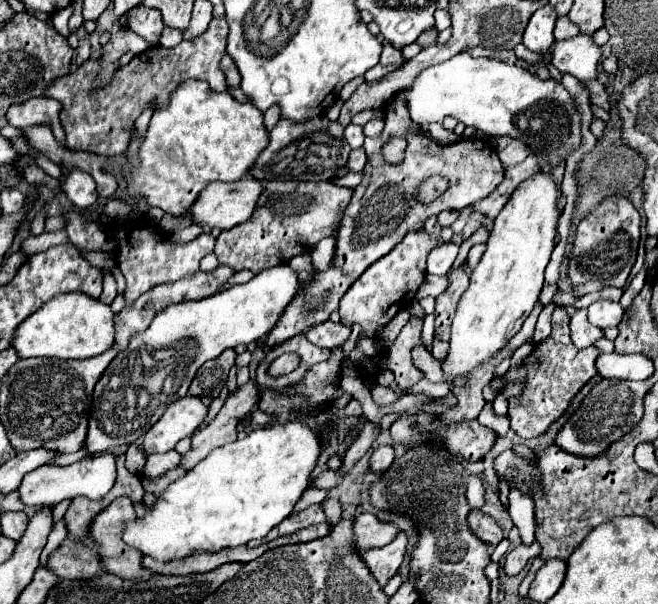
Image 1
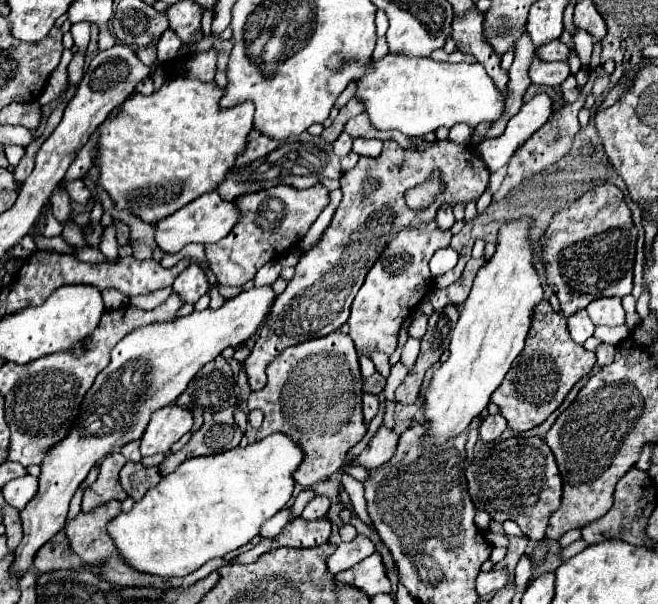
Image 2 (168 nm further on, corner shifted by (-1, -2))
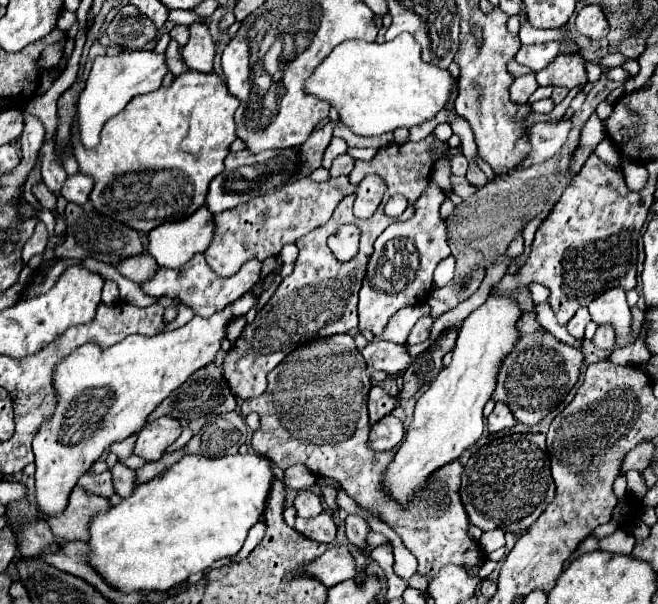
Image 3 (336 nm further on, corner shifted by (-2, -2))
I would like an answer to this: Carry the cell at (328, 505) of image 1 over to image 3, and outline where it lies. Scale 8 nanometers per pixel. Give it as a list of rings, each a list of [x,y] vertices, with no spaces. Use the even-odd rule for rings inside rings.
[[[301,490],[295,498],[295,508],[301,518],[311,518],[323,512],[323,502],[321,502],[321,496],[315,494],[313,490]]]

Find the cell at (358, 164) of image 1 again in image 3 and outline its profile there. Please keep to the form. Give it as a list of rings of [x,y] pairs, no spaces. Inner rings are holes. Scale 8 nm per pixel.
[[[343,154],[343,156],[339,156],[335,162],[333,162],[333,166],[331,166],[331,176],[333,178],[337,178],[337,176],[343,176],[343,174],[349,174],[351,170],[353,170],[353,164],[355,164],[355,160],[349,156],[349,154]]]

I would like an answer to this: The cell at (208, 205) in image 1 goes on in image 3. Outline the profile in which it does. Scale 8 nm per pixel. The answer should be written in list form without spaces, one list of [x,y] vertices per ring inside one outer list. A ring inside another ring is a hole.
[[[201,206],[199,210],[193,212],[193,216],[189,218],[183,218],[183,220],[177,220],[177,222],[167,222],[167,224],[161,224],[159,228],[153,228],[149,232],[149,248],[147,252],[155,258],[155,262],[159,266],[165,266],[165,268],[179,268],[183,266],[193,254],[197,252],[205,252],[213,240],[213,234],[215,234],[215,220],[213,220],[213,214],[209,212],[207,206]]]

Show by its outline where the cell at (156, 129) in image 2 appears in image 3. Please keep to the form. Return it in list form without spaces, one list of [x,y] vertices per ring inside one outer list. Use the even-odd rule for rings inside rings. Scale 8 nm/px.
[[[189,70],[177,76],[169,88],[159,88],[133,98],[103,126],[101,144],[95,150],[85,150],[75,136],[73,152],[79,162],[79,172],[91,176],[95,182],[89,196],[95,210],[139,232],[151,232],[163,222],[175,222],[191,216],[205,202],[209,182],[223,172],[223,160],[229,154],[231,142],[237,138],[233,120],[237,106],[239,100],[227,92],[219,74]]]

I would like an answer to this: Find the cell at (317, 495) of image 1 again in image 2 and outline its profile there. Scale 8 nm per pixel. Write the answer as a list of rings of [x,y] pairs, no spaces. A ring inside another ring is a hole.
[[[288,508],[276,512],[270,520],[266,520],[266,522],[262,524],[262,528],[260,528],[258,534],[260,534],[262,538],[272,538],[272,536],[276,536],[278,532],[282,532],[280,528],[282,528],[286,522],[290,522],[290,510],[288,510]]]

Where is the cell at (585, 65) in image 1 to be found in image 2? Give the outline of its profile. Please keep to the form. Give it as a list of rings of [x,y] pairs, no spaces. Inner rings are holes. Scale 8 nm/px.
[[[556,38],[556,40],[550,40],[548,44],[542,44],[538,46],[538,58],[544,60],[544,62],[554,62],[554,60],[568,60],[568,48]]]

